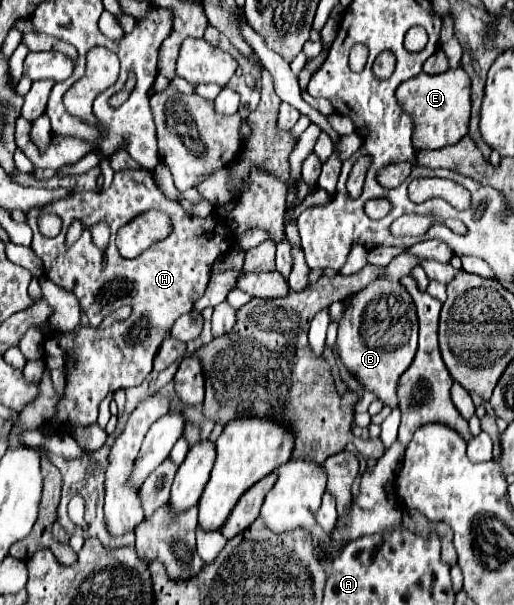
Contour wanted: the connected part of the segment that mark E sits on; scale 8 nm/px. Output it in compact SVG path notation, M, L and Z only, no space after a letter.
M462 68L450 69L438 75L420 72L418 76L402 82L396 90L398 103L408 115L413 118L415 129L412 137L413 145L418 150L434 150L458 142L468 132L470 120L470 78Z

